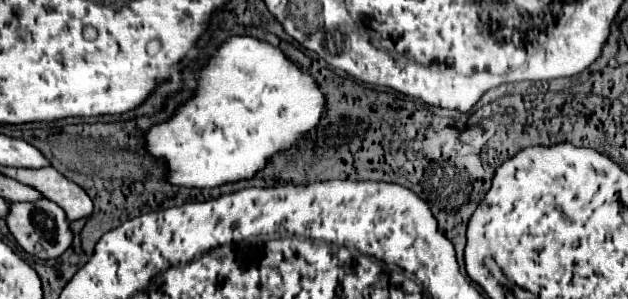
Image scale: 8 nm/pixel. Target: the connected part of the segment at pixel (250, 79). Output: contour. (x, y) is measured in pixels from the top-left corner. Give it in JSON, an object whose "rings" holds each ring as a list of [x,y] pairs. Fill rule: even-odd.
{"rings":[[[228,37],[226,41],[222,41],[216,51],[212,53],[210,61],[206,67],[200,69],[198,73],[198,85],[196,85],[196,91],[194,91],[194,97],[190,97],[188,101],[184,101],[174,113],[170,119],[162,121],[162,123],[156,123],[148,129],[146,133],[146,151],[156,157],[156,159],[164,159],[166,161],[166,167],[168,167],[168,173],[164,177],[164,181],[168,181],[170,185],[176,185],[176,187],[190,187],[190,189],[214,189],[214,187],[220,187],[220,185],[226,185],[226,183],[238,183],[238,181],[244,181],[244,179],[252,179],[258,171],[262,171],[270,159],[280,153],[280,151],[290,151],[292,147],[298,147],[306,137],[308,133],[318,125],[318,121],[322,119],[322,115],[326,113],[326,95],[320,91],[320,85],[316,83],[316,79],[310,75],[310,73],[304,73],[292,59],[288,59],[278,47],[266,43],[266,41],[260,41],[256,37]]]}

